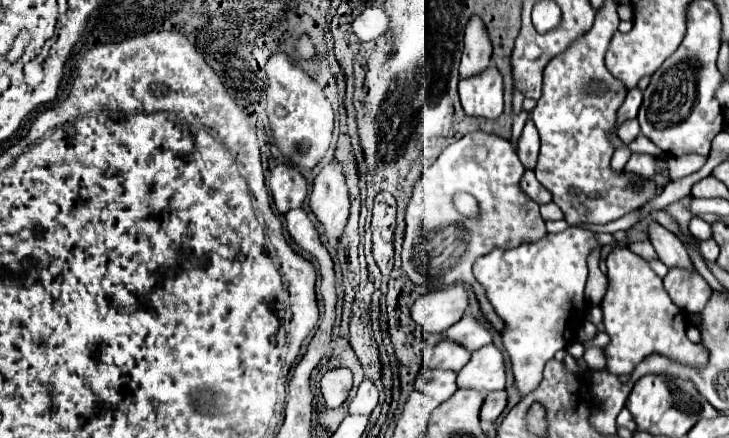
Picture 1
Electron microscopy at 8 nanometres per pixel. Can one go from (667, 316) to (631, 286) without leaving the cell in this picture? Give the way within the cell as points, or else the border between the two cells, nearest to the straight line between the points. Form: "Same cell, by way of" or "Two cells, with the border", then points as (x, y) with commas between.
Same cell, by way of (650, 301)

